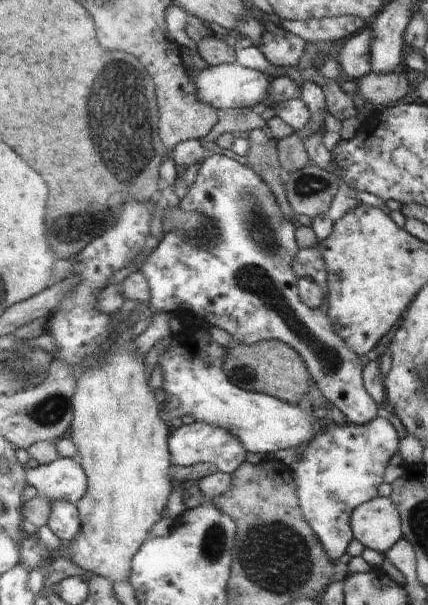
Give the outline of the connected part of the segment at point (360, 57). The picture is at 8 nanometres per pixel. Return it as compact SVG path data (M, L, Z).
M366 24L364 29L345 39L344 49L337 59L344 79L359 81L372 72L371 25Z

